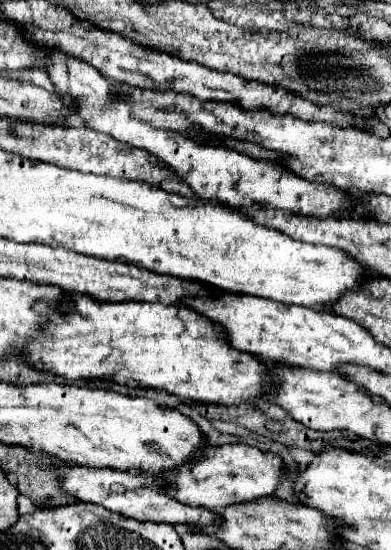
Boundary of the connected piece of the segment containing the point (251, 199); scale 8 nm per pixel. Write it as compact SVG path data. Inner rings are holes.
M51 49L47 53L47 59L43 61L43 67L61 97L73 97L79 101L81 117L85 119L87 127L107 133L131 147L141 147L149 151L151 155L167 163L175 171L175 175L185 181L201 199L221 201L233 209L261 205L267 209L283 209L313 217L341 217L345 211L343 203L351 203L351 197L347 193L341 193L341 189L333 189L333 185L313 185L289 173L283 165L253 159L235 149L211 147L197 143L195 139L189 141L189 137L183 137L179 133L171 133L167 129L157 129L147 123L135 121L129 113L129 107L115 99L117 83L109 81L107 77L101 77L101 73L93 69L93 65L77 57L69 57L67 53Z

